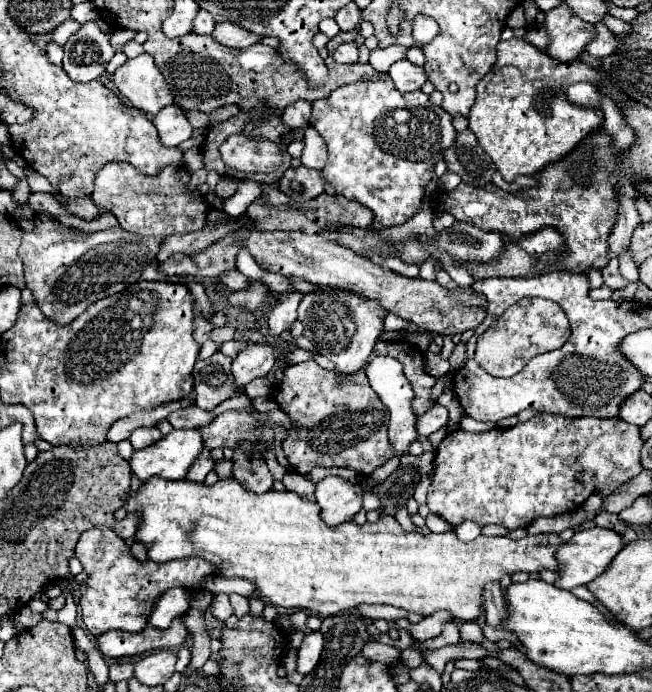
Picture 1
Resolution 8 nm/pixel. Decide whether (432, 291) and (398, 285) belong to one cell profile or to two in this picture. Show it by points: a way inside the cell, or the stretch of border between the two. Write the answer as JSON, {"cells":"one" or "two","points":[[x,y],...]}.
{"cells":"one","points":[[412,298]]}

